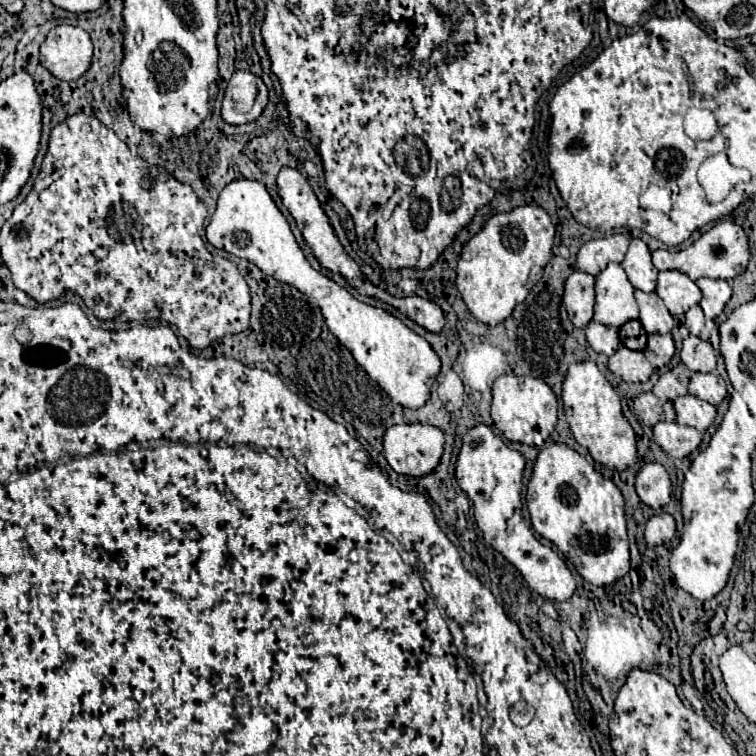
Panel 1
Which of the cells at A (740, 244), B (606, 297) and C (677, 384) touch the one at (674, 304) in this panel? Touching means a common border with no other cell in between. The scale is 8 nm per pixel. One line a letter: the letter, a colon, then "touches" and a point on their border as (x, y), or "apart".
A: touches (679, 271)
B: apart
C: apart

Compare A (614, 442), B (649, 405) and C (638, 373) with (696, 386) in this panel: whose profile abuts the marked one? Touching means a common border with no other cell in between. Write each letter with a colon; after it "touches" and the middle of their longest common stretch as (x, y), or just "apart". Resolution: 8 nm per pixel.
A: apart
B: apart
C: apart

